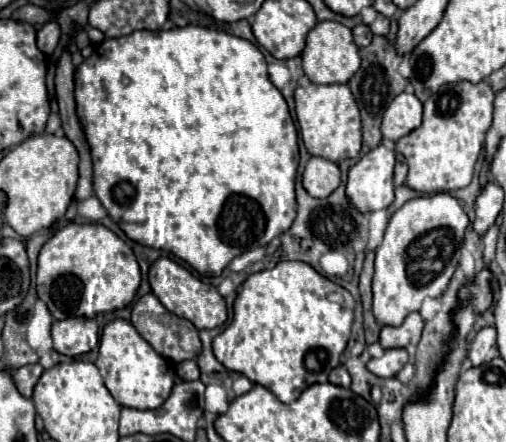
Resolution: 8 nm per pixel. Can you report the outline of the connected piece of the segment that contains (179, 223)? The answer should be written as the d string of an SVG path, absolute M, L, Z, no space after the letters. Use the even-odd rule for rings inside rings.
M187 25L167 31L133 31L131 35L105 39L99 43L89 59L75 71L75 99L77 115L85 129L93 157L93 189L95 197L109 211L111 219L125 231L125 235L141 245L169 251L187 261L201 275L221 275L233 257L247 249L267 245L279 233L285 233L295 219L295 173L299 165L298 130L281 91L267 75L267 61L263 53L247 39L229 35L225 31Z

